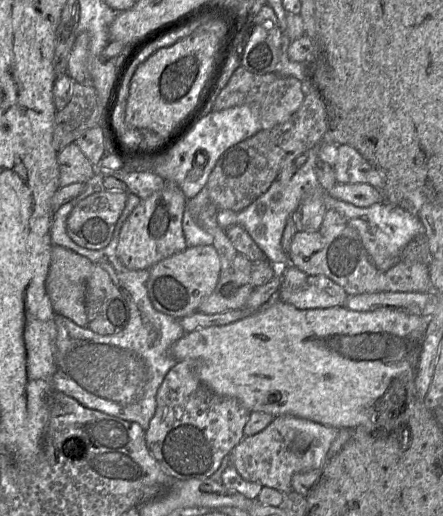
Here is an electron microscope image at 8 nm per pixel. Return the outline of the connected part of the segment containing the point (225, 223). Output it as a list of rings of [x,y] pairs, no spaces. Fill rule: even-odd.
[[[318,146],[306,152],[306,162],[297,169],[286,186],[279,184],[276,179],[265,193],[245,209],[241,211],[217,211],[216,219],[221,229],[225,230],[232,225],[241,225],[264,252],[266,259],[275,267],[287,266],[289,264],[288,255],[283,251],[281,245],[283,231],[289,216],[297,210],[305,196],[321,187],[316,175],[316,164],[319,160]],[[258,227],[263,227],[262,234],[257,233]]]

